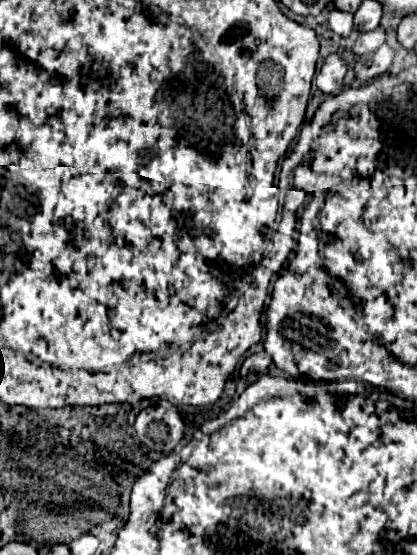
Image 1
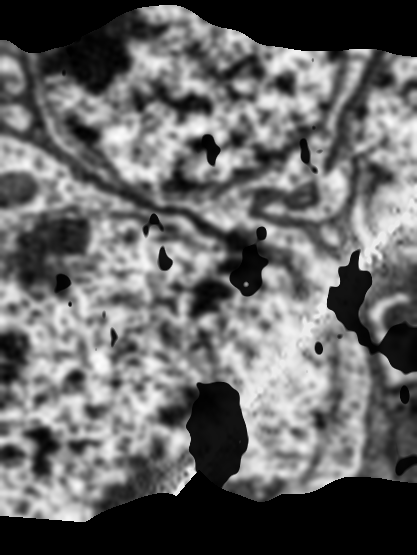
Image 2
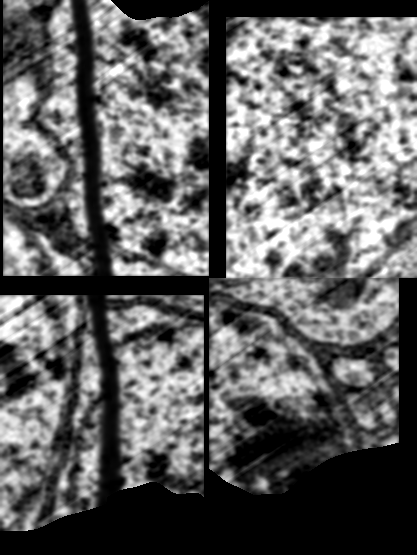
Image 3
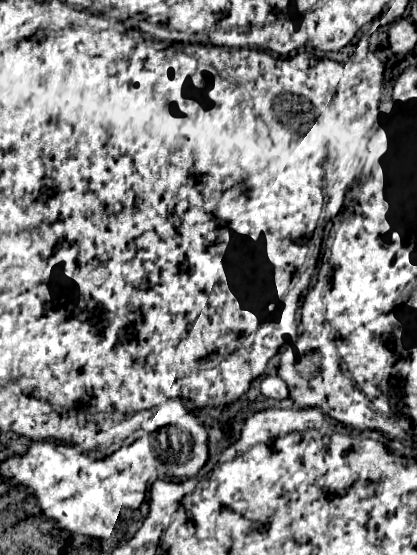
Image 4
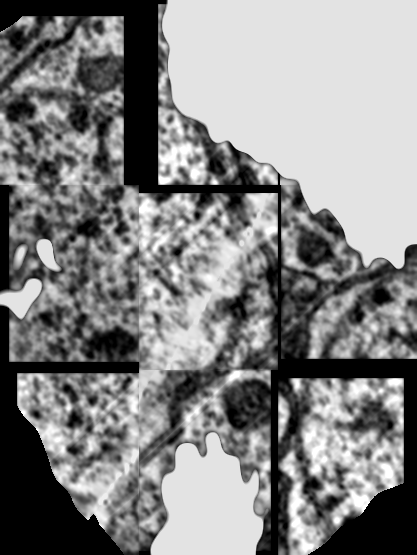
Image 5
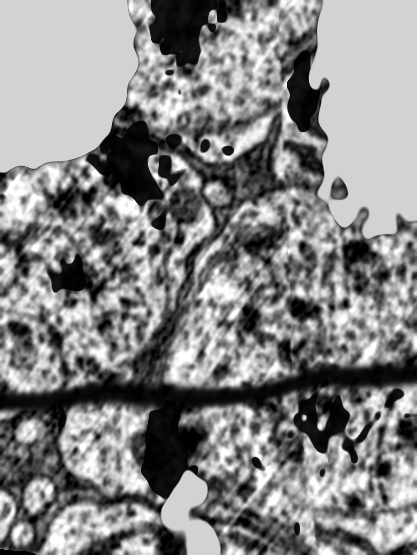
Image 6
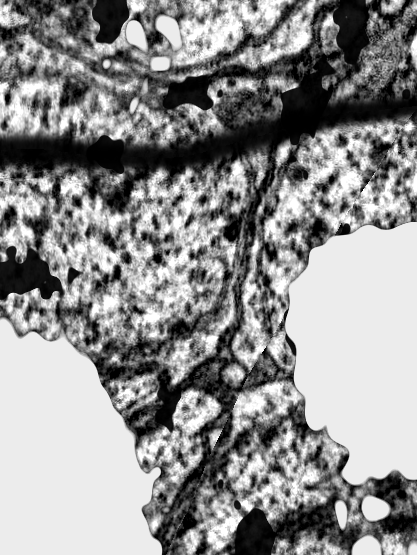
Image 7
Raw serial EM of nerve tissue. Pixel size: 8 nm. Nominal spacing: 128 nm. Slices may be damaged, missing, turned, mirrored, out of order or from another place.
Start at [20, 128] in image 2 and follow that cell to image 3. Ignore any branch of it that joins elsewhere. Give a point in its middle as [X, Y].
[357, 373]

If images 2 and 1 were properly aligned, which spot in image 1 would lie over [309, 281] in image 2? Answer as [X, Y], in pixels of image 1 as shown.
[206, 342]

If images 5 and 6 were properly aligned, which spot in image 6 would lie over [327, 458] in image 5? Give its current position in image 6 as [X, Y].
[301, 10]

